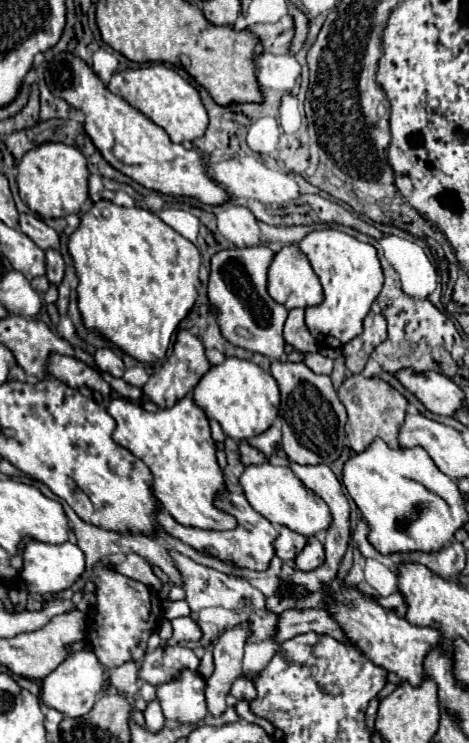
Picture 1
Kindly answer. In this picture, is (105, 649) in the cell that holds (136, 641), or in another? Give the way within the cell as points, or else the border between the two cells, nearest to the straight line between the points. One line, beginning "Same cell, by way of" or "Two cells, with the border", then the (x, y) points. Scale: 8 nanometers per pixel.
Same cell, by way of (107, 644)

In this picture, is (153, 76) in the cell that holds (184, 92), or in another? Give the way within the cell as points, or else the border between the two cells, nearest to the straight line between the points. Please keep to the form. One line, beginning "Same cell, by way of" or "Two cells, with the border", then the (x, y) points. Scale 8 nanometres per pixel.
Same cell, by way of (178, 81), (164, 86)

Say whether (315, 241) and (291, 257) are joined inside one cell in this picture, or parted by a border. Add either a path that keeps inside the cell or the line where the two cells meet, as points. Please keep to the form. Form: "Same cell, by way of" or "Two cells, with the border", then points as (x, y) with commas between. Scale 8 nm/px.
Two cells, with the border (298, 243), (300, 250), (308, 257), (310, 266), (312, 266), (316, 276), (320, 279), (324, 295), (324, 300), (320, 304), (305, 309)

